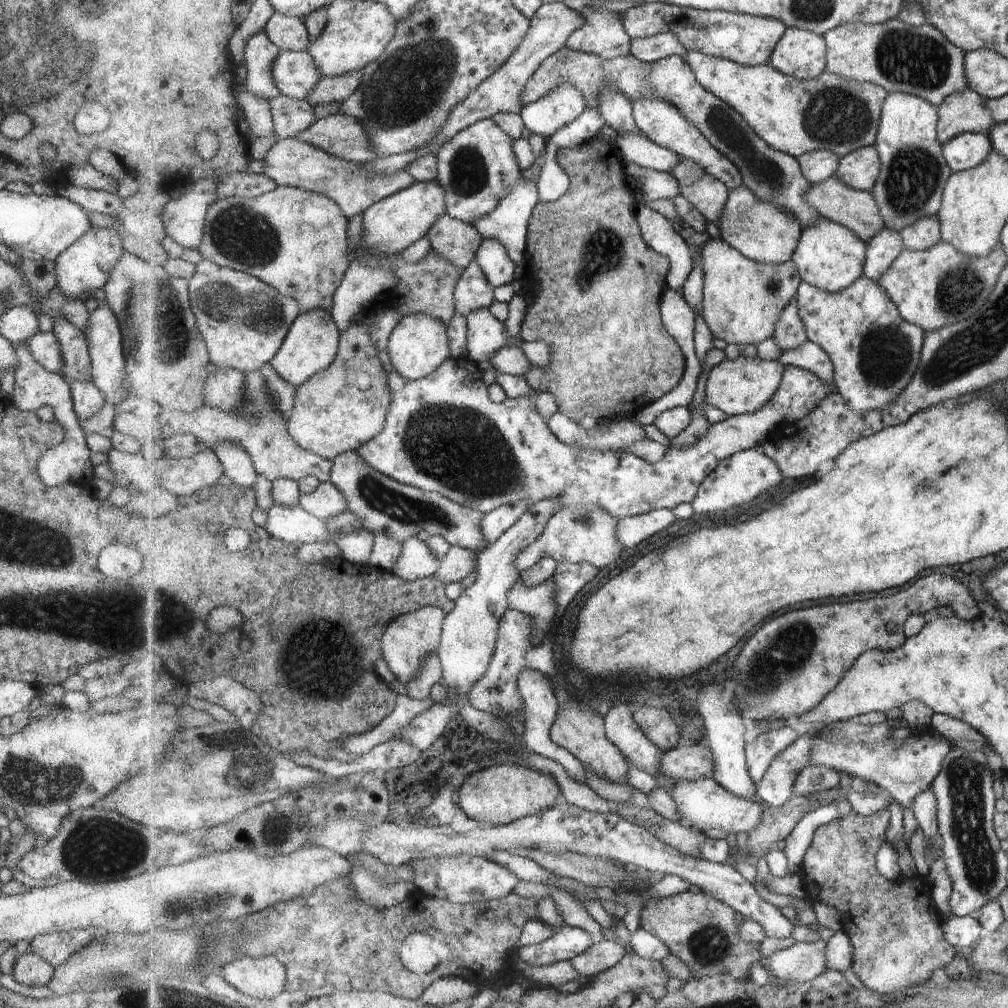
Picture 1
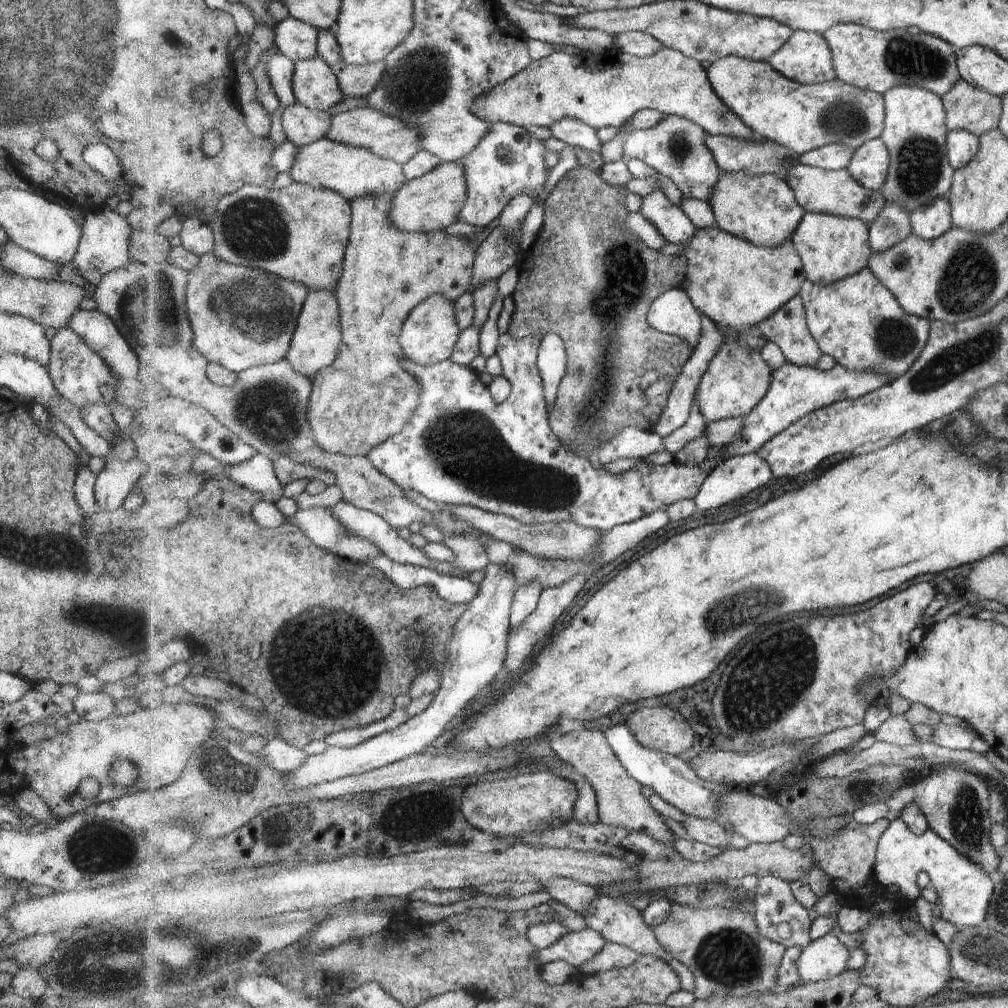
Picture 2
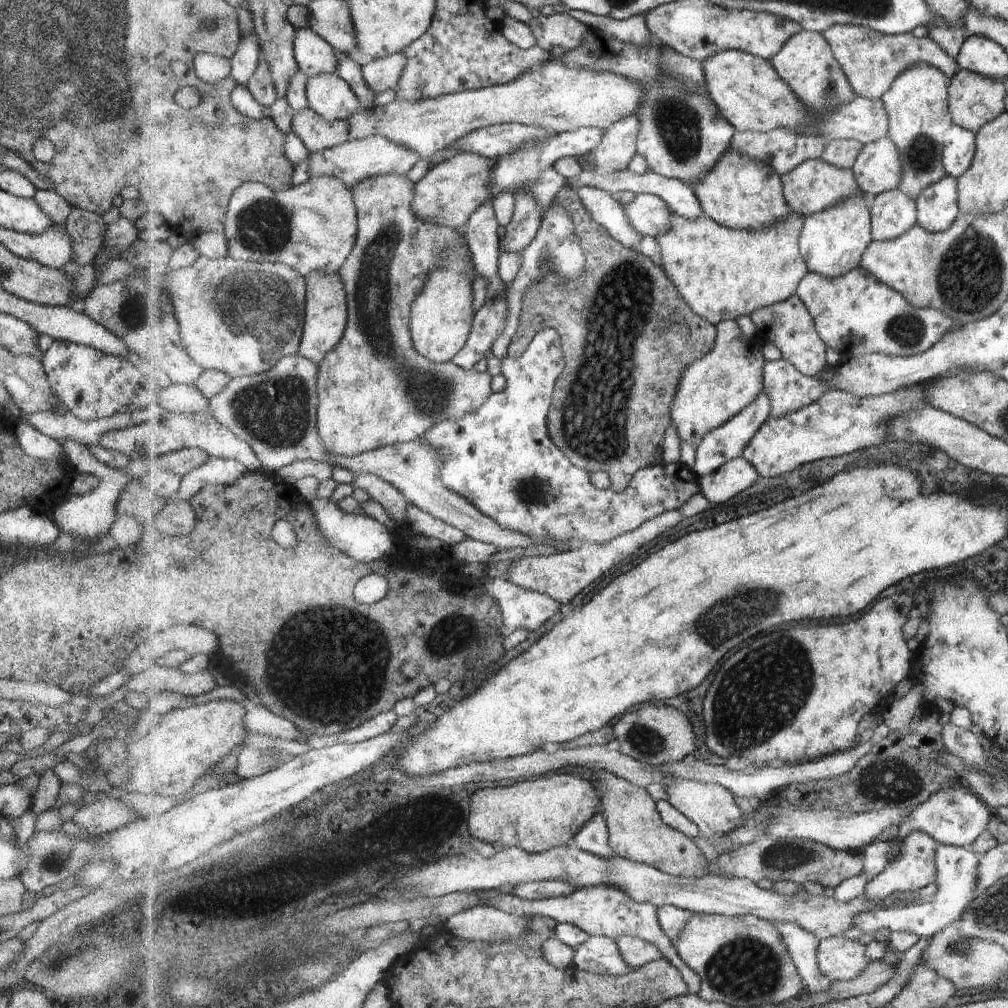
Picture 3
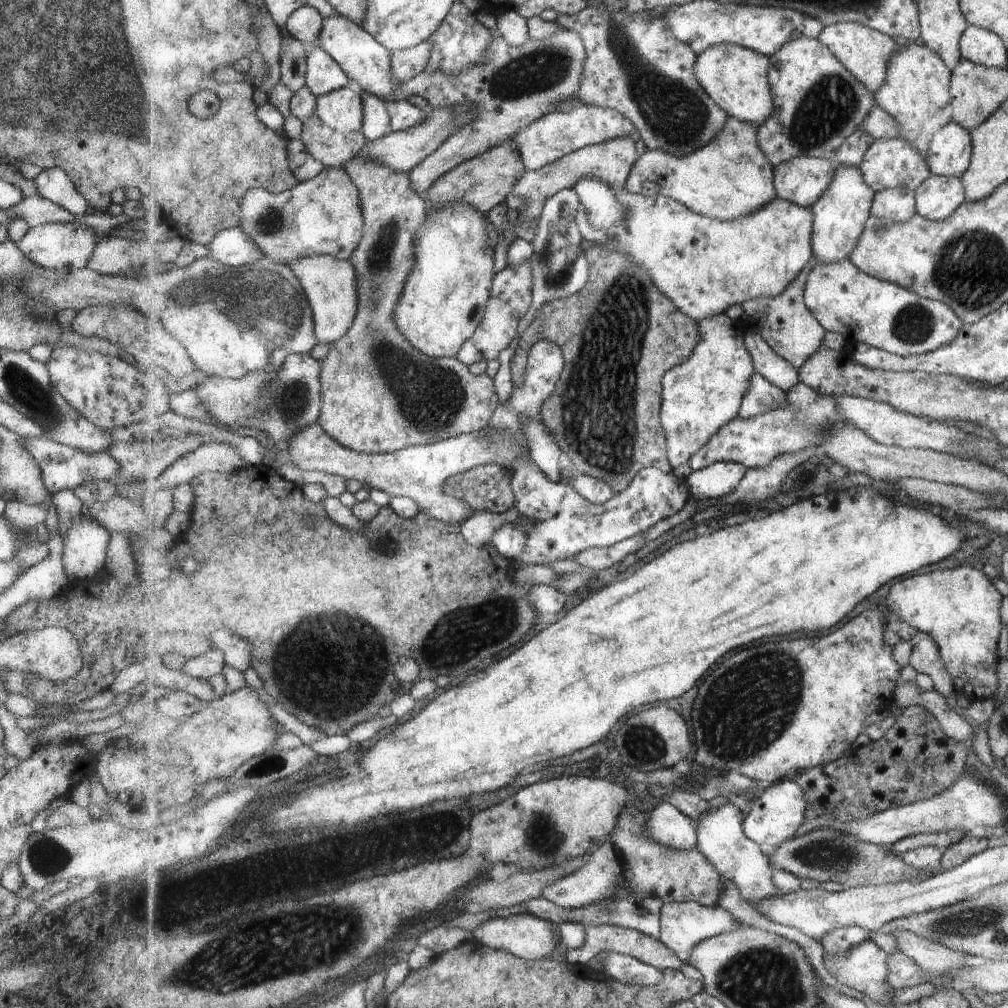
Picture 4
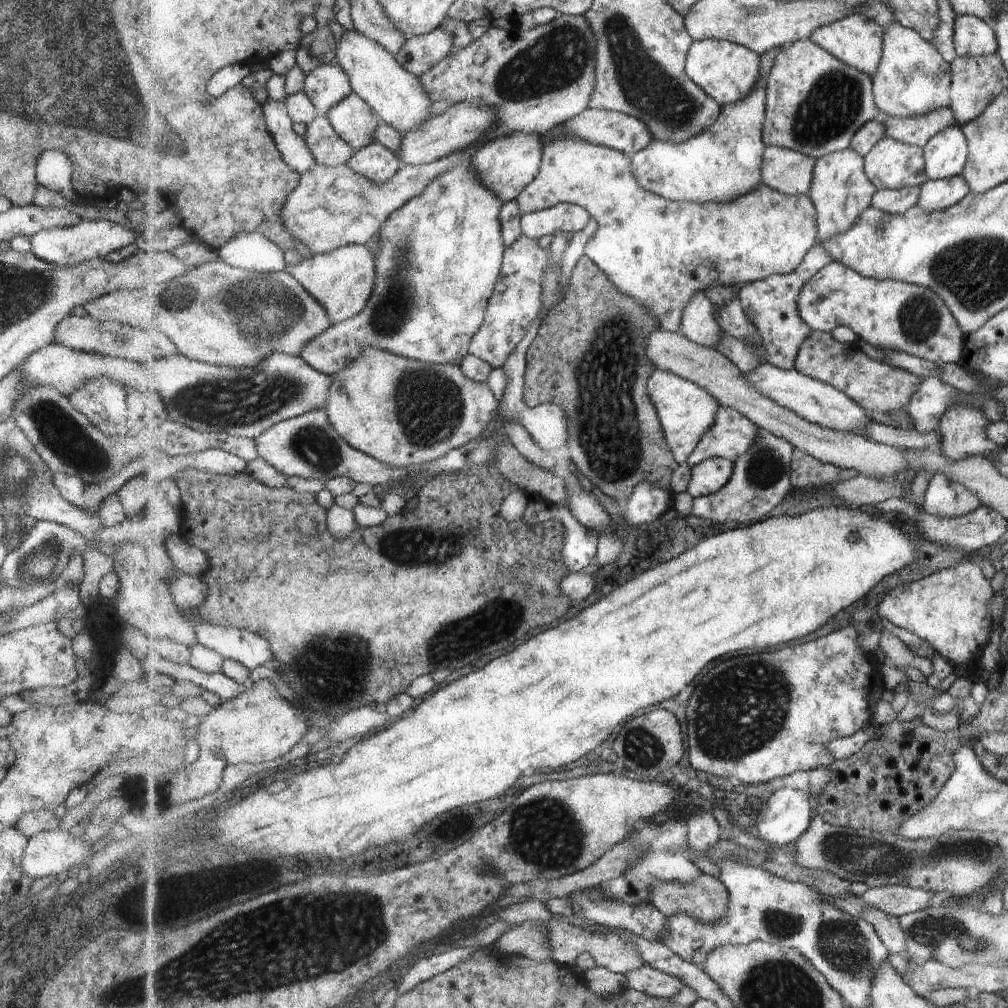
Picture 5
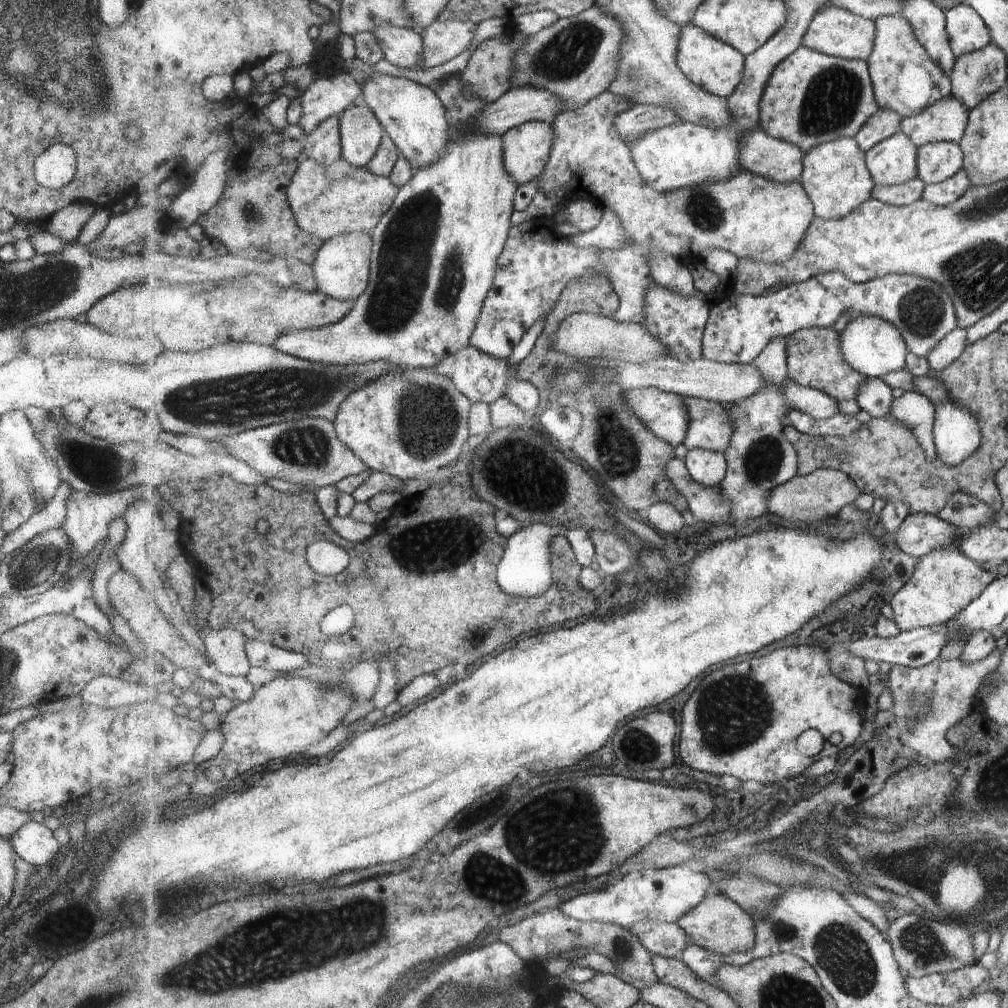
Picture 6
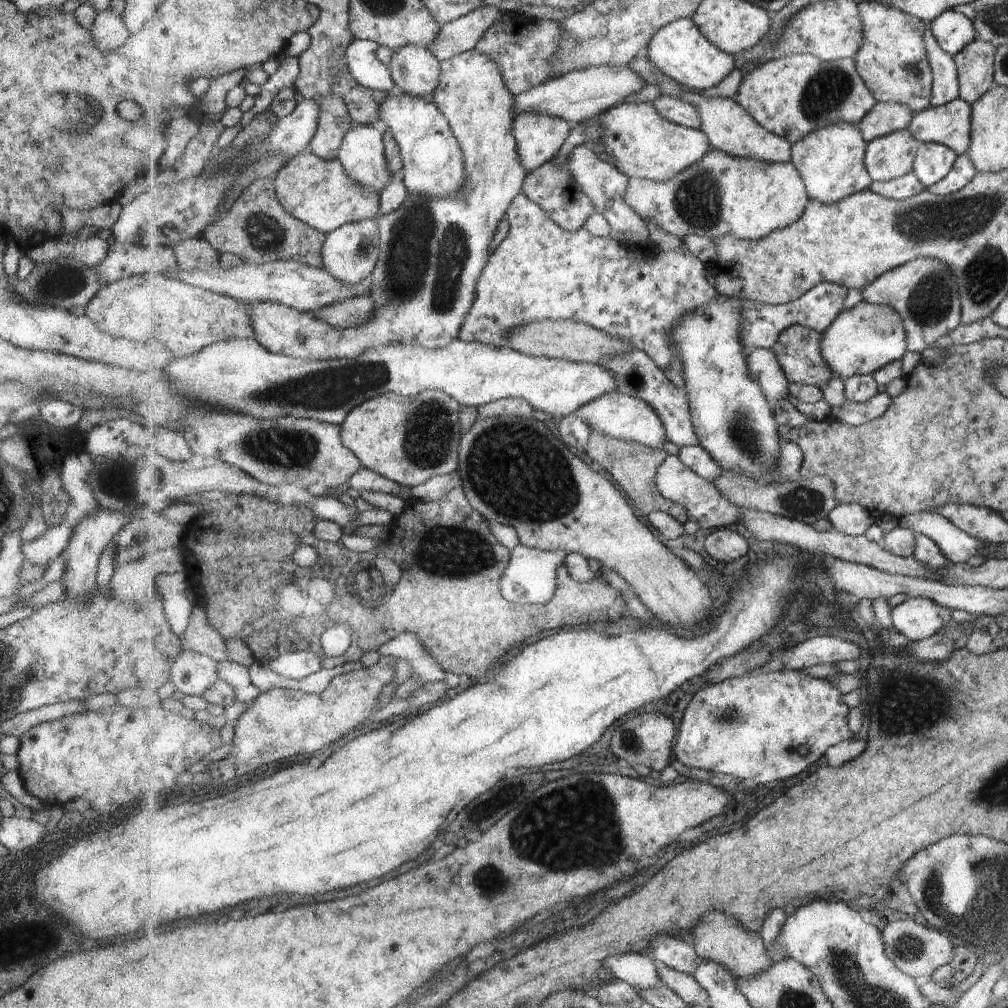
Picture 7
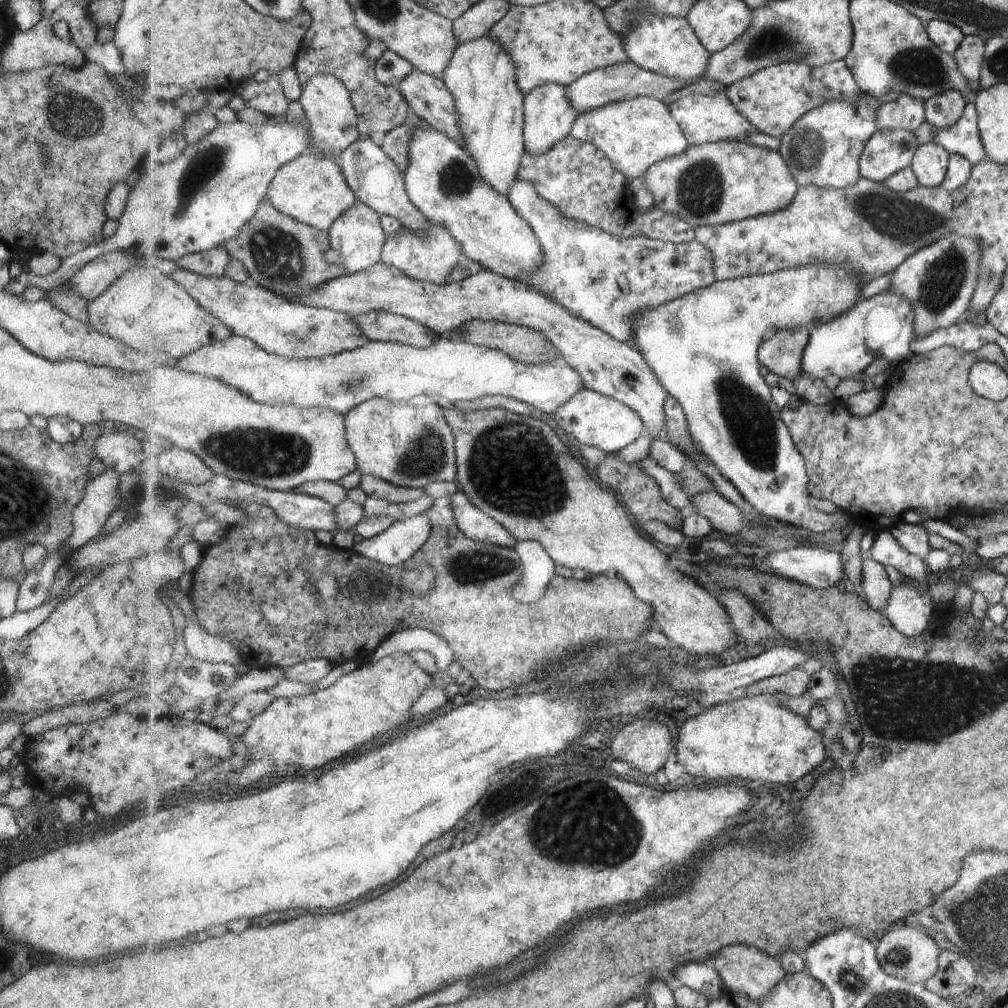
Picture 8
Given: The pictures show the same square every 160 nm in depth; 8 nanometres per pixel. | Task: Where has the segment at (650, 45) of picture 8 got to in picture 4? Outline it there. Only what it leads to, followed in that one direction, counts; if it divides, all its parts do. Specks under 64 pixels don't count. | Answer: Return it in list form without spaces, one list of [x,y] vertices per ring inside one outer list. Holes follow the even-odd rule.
[[[737,44],[713,46],[697,56],[697,80],[715,104],[724,109],[731,118],[758,127],[763,126],[769,116],[773,116],[773,112],[777,112],[776,94],[773,93],[772,82],[769,81],[770,71],[769,57]]]

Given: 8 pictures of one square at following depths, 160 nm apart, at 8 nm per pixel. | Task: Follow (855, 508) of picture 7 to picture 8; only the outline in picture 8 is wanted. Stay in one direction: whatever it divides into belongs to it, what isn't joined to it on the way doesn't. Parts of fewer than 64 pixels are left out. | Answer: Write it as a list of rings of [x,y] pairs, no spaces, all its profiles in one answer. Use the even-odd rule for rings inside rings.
[[[823,262],[771,275],[716,281],[632,318],[636,339],[628,343],[639,349],[667,392],[679,401],[699,449],[715,462],[720,473],[741,491],[757,512],[810,534],[850,530],[857,520],[842,509],[829,514],[813,506],[805,457],[782,419],[782,408],[771,398],[771,387],[760,371],[762,364],[758,352],[765,338],[777,331],[819,326],[854,309],[861,302],[860,294],[865,284],[847,265]]]

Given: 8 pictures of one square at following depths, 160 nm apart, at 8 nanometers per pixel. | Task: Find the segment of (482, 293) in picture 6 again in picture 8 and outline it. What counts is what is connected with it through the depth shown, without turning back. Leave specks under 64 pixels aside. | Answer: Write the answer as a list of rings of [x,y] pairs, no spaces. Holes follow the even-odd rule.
[[[489,35],[460,44],[443,74],[456,100],[467,150],[480,165],[484,179],[506,195],[517,178],[526,151],[524,98],[512,56]],[[432,223],[430,225],[432,226],[430,234],[423,241],[416,236],[416,233],[405,228],[399,237],[395,239],[388,237],[381,261],[406,272],[406,275],[409,275],[412,279],[436,285],[446,285],[449,283],[448,278],[453,269],[463,265],[464,252],[456,239],[445,230],[445,227],[438,227]],[[179,266],[170,276],[203,308],[222,320],[233,335],[249,337],[274,355],[288,359],[322,359],[364,347],[371,341],[350,315],[303,305],[259,284],[240,283],[227,276],[206,277]]]

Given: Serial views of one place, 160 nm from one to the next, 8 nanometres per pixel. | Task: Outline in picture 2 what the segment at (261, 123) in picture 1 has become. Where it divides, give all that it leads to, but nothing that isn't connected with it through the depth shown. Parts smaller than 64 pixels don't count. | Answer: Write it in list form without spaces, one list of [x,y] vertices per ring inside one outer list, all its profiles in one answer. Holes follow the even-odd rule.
[[[273,44],[269,50],[265,50],[261,56],[259,56],[259,62],[253,70],[251,79],[255,80],[255,86],[258,89],[258,100],[260,104],[263,104],[263,107],[270,113],[271,116],[277,113],[277,110],[282,109],[282,103],[280,102],[280,97],[273,86],[271,86],[271,80],[269,80],[269,74],[267,74],[267,62],[271,56],[275,54],[281,54],[279,52],[276,44]]]

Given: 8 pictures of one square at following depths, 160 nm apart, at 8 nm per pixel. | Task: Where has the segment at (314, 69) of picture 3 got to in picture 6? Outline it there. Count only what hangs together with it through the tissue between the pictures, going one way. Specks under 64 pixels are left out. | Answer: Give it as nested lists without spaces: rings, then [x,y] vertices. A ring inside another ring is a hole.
[[[344,69],[333,76],[321,77],[308,84],[302,93],[303,118],[299,126],[311,134],[321,123],[340,116],[349,107],[361,102],[361,85]]]

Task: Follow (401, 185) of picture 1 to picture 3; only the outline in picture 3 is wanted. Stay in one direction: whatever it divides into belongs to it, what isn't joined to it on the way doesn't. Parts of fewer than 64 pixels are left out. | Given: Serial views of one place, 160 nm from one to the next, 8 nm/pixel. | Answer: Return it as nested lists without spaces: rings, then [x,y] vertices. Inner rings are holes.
[[[373,136],[367,139],[349,140],[345,144],[334,148],[327,148],[322,152],[310,152],[309,172],[311,176],[335,176],[350,189],[357,184],[381,175],[405,175],[419,160],[417,152],[405,148],[397,142],[385,139],[385,136]]]

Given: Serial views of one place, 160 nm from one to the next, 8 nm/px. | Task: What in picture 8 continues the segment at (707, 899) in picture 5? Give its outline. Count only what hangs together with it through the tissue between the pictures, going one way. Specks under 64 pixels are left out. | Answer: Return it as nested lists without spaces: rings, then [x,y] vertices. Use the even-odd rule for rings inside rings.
[[[733,945],[724,948],[717,957],[709,959],[705,964],[713,967],[724,980],[729,991],[751,999],[757,1006],[762,1004],[766,996],[785,980],[788,972],[776,958],[766,955],[761,949],[749,945]]]

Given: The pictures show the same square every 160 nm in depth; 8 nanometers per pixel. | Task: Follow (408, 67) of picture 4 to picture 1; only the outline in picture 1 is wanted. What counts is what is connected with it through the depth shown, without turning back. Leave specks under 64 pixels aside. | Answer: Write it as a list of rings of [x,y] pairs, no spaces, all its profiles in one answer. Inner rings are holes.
[[[364,70],[336,77],[321,77],[315,90],[306,99],[313,106],[344,103],[361,86]]]

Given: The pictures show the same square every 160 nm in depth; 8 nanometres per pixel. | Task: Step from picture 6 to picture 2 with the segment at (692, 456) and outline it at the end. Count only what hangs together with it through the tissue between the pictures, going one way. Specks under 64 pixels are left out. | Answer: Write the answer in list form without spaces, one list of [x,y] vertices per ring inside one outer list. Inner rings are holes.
[[[759,454],[737,455],[721,461],[719,466],[716,466],[716,469],[709,474],[708,480],[705,480],[704,487],[697,494],[694,502],[699,510],[715,510],[717,506],[725,506],[729,502],[735,502],[737,498],[745,496],[745,492],[749,494],[749,492],[765,486],[767,482],[771,482],[773,477],[775,474],[771,466]]]

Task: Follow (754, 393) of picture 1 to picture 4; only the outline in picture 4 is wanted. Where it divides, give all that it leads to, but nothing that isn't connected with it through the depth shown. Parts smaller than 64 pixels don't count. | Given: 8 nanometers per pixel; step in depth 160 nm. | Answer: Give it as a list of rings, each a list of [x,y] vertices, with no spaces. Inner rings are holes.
[[[727,314],[699,320],[700,343],[693,356],[683,364],[669,370],[664,377],[664,404],[662,424],[668,437],[668,457],[673,468],[687,464],[724,426],[740,417],[745,396],[752,387],[756,365],[752,353],[745,346],[746,325],[733,321]]]

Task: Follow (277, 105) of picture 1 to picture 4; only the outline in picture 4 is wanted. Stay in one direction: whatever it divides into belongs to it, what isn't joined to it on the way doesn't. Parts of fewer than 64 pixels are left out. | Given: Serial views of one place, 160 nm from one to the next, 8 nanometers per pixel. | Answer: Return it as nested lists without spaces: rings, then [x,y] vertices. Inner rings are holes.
[[[318,115],[304,122],[301,140],[325,167],[342,169],[368,144],[368,137],[362,131],[337,131],[325,125]]]

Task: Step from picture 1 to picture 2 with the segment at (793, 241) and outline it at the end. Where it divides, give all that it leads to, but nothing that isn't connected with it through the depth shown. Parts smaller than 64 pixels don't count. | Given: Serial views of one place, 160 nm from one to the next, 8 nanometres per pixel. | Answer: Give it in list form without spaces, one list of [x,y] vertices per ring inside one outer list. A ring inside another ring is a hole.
[[[723,171],[708,204],[712,206],[718,228],[759,247],[777,247],[788,242],[796,235],[806,214],[787,180],[774,173],[751,175]]]

